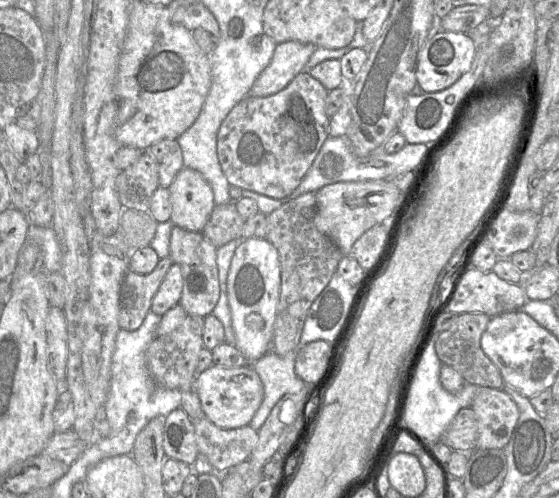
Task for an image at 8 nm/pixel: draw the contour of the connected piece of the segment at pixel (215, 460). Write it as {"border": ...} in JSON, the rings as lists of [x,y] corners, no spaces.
{"border":[[[206,417],[193,421],[196,435],[196,443],[200,457],[205,458],[217,473],[224,473],[250,458],[250,455],[258,442],[258,431],[249,426],[237,429],[221,429]]]}

